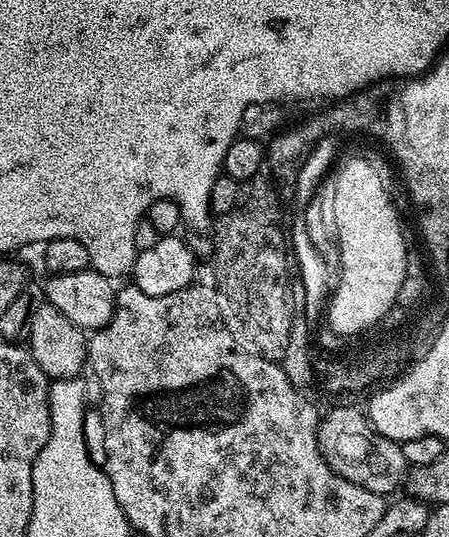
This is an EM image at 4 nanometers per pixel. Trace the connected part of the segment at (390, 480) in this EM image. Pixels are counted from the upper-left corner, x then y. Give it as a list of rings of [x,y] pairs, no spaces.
[[[338,406],[323,415],[318,427],[318,447],[322,458],[338,475],[382,497],[395,495],[405,483],[408,467],[401,443],[379,434],[369,417],[356,408]]]

